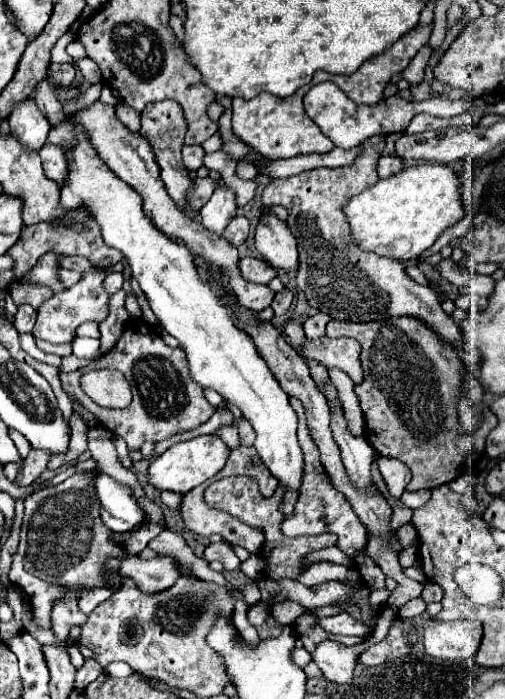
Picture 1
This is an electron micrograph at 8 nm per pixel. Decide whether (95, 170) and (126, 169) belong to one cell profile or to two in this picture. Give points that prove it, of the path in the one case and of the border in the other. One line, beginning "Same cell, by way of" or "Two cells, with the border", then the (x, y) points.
Two cells, with the border (85, 132), (88, 135), (88, 141), (92, 143), (93, 148), (97, 151), (97, 154), (100, 154), (105, 164), (141, 196), (142, 206)

